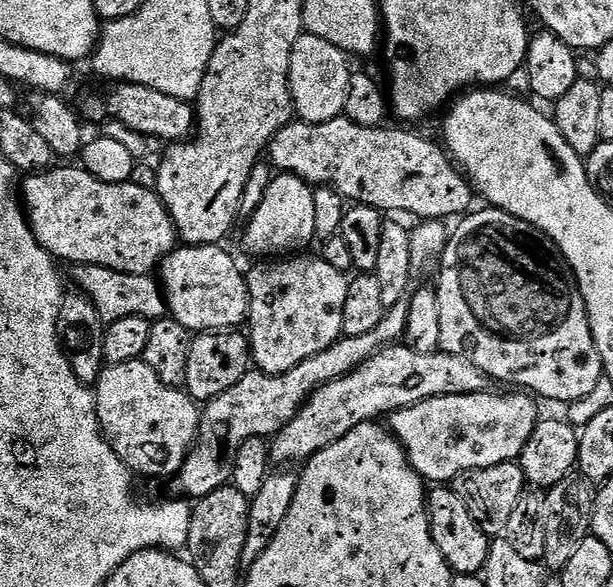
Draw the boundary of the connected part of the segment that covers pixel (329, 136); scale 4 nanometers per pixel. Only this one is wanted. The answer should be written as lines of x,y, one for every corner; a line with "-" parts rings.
344,115
322,125
308,125
306,121
294,120
273,136
267,157
278,170
299,176
313,187
332,187
342,197
358,205
370,205
382,211
394,209
397,213
414,213
417,219
457,219
468,214
471,209
469,204
475,198
475,189
448,152
438,142
437,146
417,133
408,133
405,130
408,128
389,128
357,125

